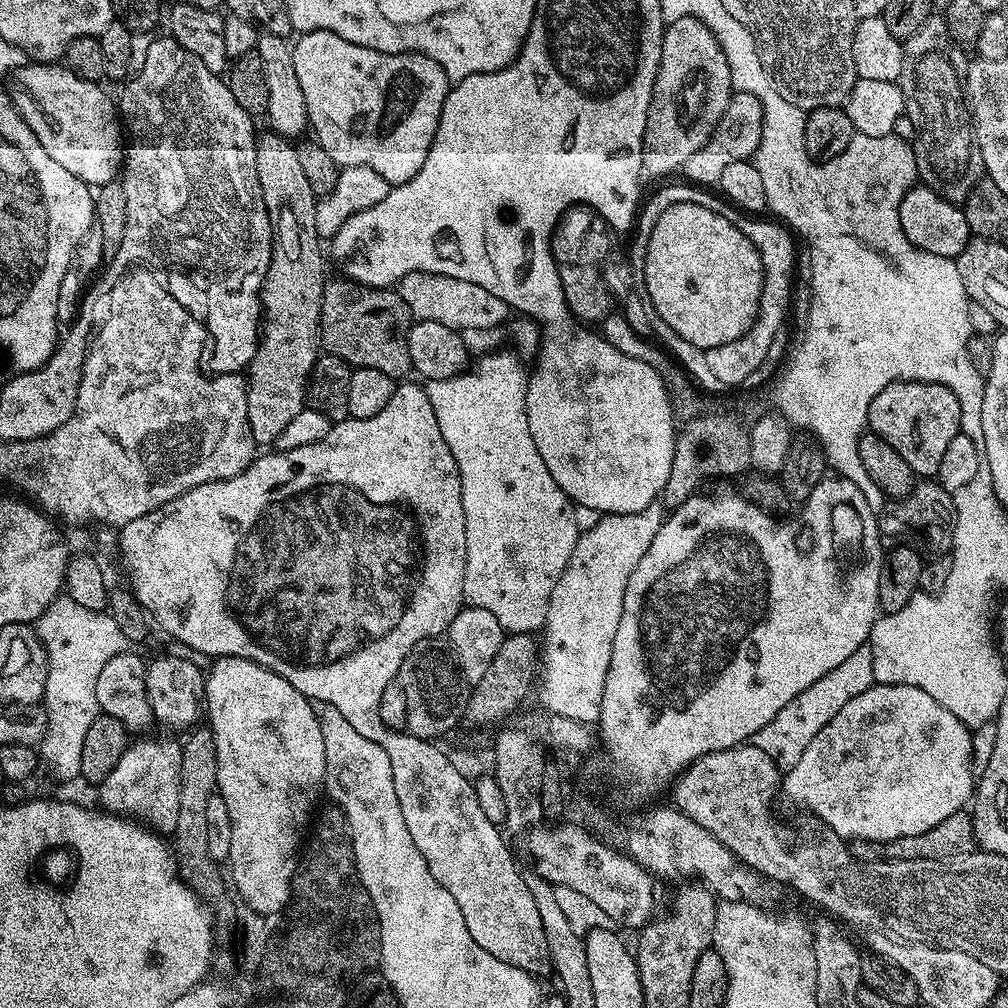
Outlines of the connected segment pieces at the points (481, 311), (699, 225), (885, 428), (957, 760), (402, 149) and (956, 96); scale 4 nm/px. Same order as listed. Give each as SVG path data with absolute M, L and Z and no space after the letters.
M415 272L404 275L396 285L396 291L410 310L415 321L439 322L459 332L486 330L501 327L510 315L508 304L496 294L464 279L434 275L429 272Z
M680 201L680 208L664 215L656 224L656 236L650 238L648 247L648 288L650 300L656 301L655 309L664 315L667 326L676 330L687 342L700 348L726 346L750 330L758 314L758 302L762 294L762 258L758 250L734 226L719 214L705 210L703 206L692 208L694 202Z
M900 380L886 386L870 402L868 428L877 432L906 462L920 478L935 477L942 466L942 457L948 443L961 432L960 403L946 386L923 384L917 380Z
M874 683L872 687L863 690L857 697L846 702L834 714L834 718L830 718L829 724L817 732L817 736L806 746L805 753L802 754L802 758L799 758L798 764L789 769L783 777L782 792L783 795L788 795L794 803L805 804L812 811L811 815L815 819L828 828L834 829L849 841L880 840L879 842L887 842L894 838L906 838L910 834L922 834L938 826L938 822L946 822L950 814L961 811L973 799L977 783L972 760L972 732L955 714L946 710L934 698L930 698L926 690L918 690L918 686Z
M314 30L305 32L295 37L292 44L292 58L294 60L294 74L298 78L298 86L302 90L302 98L306 102L308 111L308 128L314 139L321 144L322 149L330 154L340 168L349 168L350 166L370 166L390 186L405 184L422 170L422 162L426 162L426 154L430 154L430 146L434 142L434 134L438 130L438 122L442 114L442 106L448 97L450 81L447 74L442 70L438 62L434 62L429 56L423 56L420 52L379 52L370 50L366 46L358 46L354 42L346 42L346 38L338 38L330 30Z
M933 14L918 26L913 36L903 41L902 74L898 81L904 95L906 120L916 127L914 151L916 153L916 174L922 184L944 200L963 205L977 183L985 176L982 154L976 145L976 131L972 128L972 110L966 95L966 80L962 73L970 60L964 57L965 49L952 40L945 17Z

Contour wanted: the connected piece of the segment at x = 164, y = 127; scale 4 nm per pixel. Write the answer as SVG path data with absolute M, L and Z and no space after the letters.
M168 34L157 35L156 40L151 43L150 50L147 51L146 62L134 72L124 86L124 93L121 94L120 100L118 96L118 115L122 121L123 131L126 133L127 144L122 165L122 181L124 180L122 208L160 208L160 212L164 212L164 252L168 252L168 256L172 256L172 260L184 260L184 264L192 264L192 268L200 268L200 272L204 272L204 276L208 276L208 284L212 284L212 329L207 332L210 337L210 348L216 351L212 356L212 364L220 371L220 374L243 373L247 369L248 363L254 358L258 337L262 331L259 294L272 261L273 237L272 223L260 193L261 182L256 177L258 131L256 132L255 126L252 125L253 117L245 108L238 106L238 102L234 102L234 94L230 94L227 83L217 73L206 70L206 66L197 56L190 54L190 50L186 50Z

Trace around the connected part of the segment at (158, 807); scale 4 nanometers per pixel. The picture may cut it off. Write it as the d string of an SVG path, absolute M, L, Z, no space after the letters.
M147 736L133 739L122 754L122 758L118 760L118 766L114 766L114 770L99 784L99 807L105 812L135 818L161 834L172 834L178 826L178 794L182 794L181 741L179 739L155 740L154 737Z

